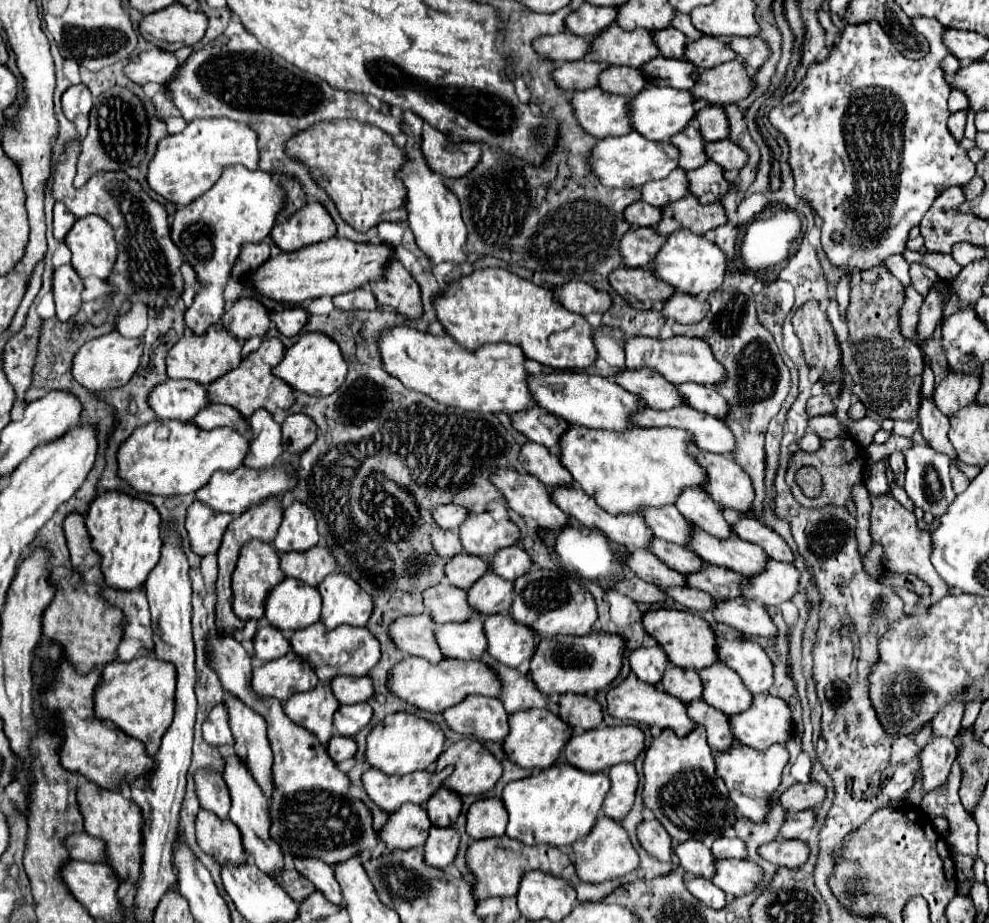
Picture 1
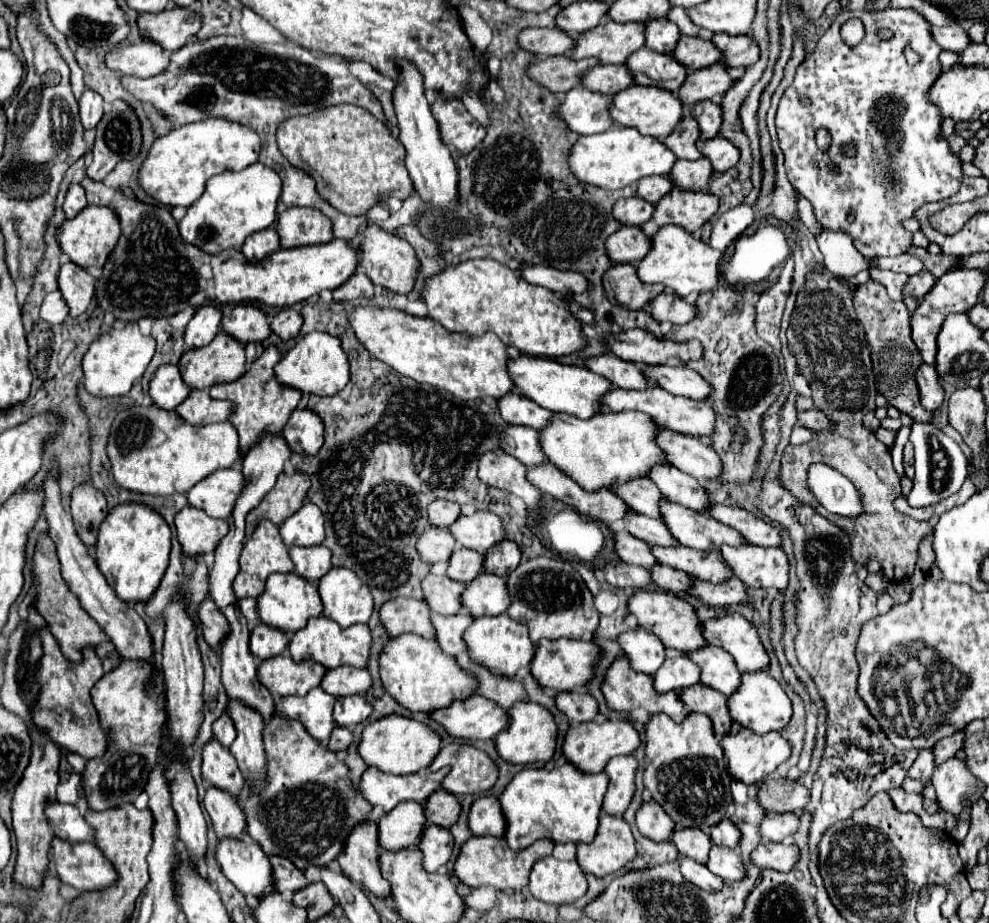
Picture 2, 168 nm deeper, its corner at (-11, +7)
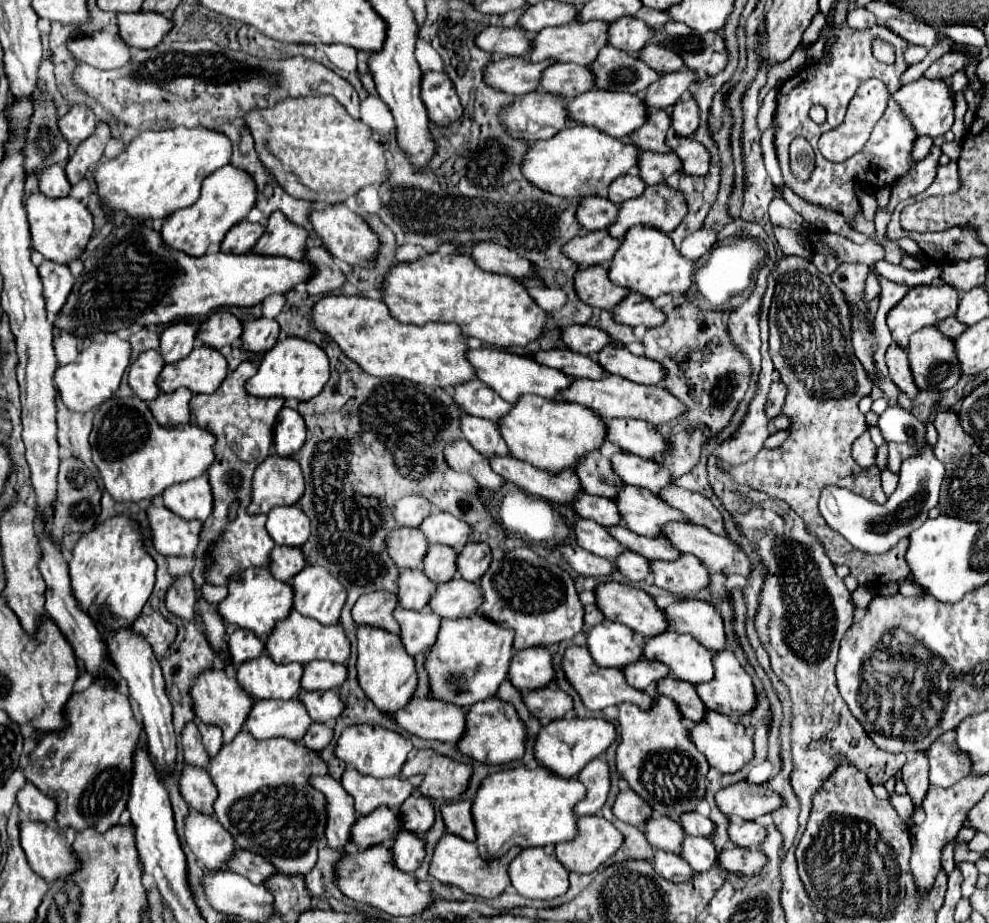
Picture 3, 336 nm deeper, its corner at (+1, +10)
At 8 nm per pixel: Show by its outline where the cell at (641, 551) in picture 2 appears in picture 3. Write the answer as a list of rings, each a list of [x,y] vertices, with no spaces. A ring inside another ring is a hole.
[[[577,519],[575,521],[575,539],[577,539],[577,545],[591,551],[593,555],[599,555],[599,553],[609,553],[603,555],[605,559],[615,559],[619,553],[625,551],[625,547],[621,547],[609,533],[605,527],[601,527],[599,523],[595,521],[589,521],[589,519]]]

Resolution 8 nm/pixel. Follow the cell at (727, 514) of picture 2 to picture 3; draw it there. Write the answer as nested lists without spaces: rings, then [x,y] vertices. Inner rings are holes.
[[[671,485],[671,487],[663,487],[663,491],[659,491],[659,497],[665,503],[669,503],[669,507],[683,511],[689,523],[707,527],[715,535],[725,535],[721,513],[713,507],[713,503],[705,495]]]

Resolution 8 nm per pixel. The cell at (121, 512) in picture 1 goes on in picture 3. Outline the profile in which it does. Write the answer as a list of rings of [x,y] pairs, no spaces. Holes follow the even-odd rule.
[[[127,517],[107,519],[89,535],[83,535],[73,549],[69,569],[71,589],[79,607],[109,631],[129,629],[155,585],[155,561],[143,549],[139,531]]]

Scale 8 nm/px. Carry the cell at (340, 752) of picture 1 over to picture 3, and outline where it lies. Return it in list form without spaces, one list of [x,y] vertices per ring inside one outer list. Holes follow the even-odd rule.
[[[311,723],[311,727],[307,729],[303,741],[305,741],[305,747],[311,749],[311,751],[321,751],[333,737],[333,729],[323,725],[323,723]]]

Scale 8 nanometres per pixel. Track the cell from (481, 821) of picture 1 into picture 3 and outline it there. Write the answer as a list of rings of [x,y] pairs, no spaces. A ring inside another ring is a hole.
[[[455,801],[441,805],[441,817],[445,829],[467,841],[475,841],[475,827],[471,815],[471,801]]]

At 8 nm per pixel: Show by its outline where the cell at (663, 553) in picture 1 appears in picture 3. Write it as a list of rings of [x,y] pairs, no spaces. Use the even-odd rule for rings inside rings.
[[[583,493],[583,495],[579,495],[579,499],[575,499],[575,503],[571,507],[579,517],[593,519],[595,523],[601,523],[603,527],[621,523],[621,515],[619,515],[615,503],[611,499],[603,499],[599,495]]]

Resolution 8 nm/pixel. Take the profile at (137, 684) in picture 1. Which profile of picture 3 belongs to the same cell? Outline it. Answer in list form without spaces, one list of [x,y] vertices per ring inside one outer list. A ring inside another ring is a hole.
[[[93,681],[83,693],[71,695],[65,705],[67,727],[63,731],[47,733],[37,739],[37,747],[29,753],[29,765],[23,767],[23,775],[43,793],[57,801],[55,823],[59,829],[75,829],[77,833],[95,827],[97,831],[107,831],[119,823],[123,809],[129,799],[129,785],[133,775],[133,751],[141,739],[141,723],[135,721],[129,697],[119,693],[117,687],[107,687],[107,681]]]

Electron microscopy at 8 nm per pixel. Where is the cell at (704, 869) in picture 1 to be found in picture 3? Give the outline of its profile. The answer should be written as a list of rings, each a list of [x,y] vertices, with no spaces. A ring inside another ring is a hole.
[[[649,817],[643,825],[643,831],[645,831],[647,841],[655,849],[663,849],[663,851],[669,851],[669,853],[681,851],[685,831],[677,821],[669,819],[669,817]]]

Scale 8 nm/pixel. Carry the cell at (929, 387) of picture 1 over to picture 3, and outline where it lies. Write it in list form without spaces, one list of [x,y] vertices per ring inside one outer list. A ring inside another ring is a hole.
[[[945,283],[939,285],[919,285],[919,287],[911,287],[907,291],[907,295],[889,311],[887,315],[887,325],[891,329],[891,335],[895,339],[895,343],[903,349],[909,347],[909,337],[911,333],[929,327],[929,325],[937,325],[939,321],[953,317],[957,311],[957,303],[959,303],[959,293],[953,287],[947,287]]]

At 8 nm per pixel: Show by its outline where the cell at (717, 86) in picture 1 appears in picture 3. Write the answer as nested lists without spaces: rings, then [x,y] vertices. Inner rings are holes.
[[[681,69],[675,73],[661,75],[651,87],[645,91],[643,101],[651,109],[669,109],[679,101],[679,97],[695,83],[693,71]]]

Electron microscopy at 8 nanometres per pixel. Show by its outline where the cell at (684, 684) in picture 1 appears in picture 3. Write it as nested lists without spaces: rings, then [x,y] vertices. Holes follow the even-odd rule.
[[[641,659],[641,663],[631,663],[631,667],[623,667],[623,675],[631,687],[645,691],[653,683],[657,683],[659,679],[669,675],[669,669],[659,661]]]

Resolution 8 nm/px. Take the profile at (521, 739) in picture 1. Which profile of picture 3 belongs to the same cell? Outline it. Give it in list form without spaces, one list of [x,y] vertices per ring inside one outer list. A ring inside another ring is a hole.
[[[497,697],[485,699],[475,703],[475,707],[471,707],[465,715],[465,735],[459,739],[457,749],[479,761],[485,765],[503,765],[503,763],[511,763],[515,759],[521,759],[525,753],[525,725],[519,719],[519,715],[515,713],[513,705],[503,703]]]

